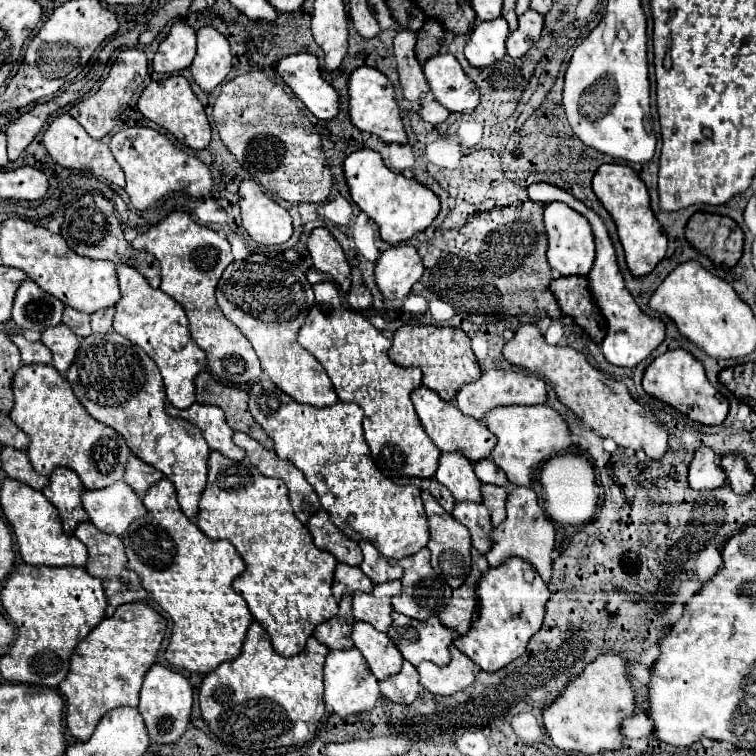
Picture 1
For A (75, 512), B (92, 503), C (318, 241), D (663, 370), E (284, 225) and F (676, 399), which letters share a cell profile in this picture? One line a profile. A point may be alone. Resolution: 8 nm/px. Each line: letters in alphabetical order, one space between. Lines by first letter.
A
B
C
D F
E

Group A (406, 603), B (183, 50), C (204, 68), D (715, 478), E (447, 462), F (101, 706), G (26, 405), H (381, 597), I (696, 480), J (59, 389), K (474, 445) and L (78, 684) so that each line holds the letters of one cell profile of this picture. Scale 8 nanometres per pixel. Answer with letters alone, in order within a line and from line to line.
A
B
C
D I
E
F L
G J
H
K

